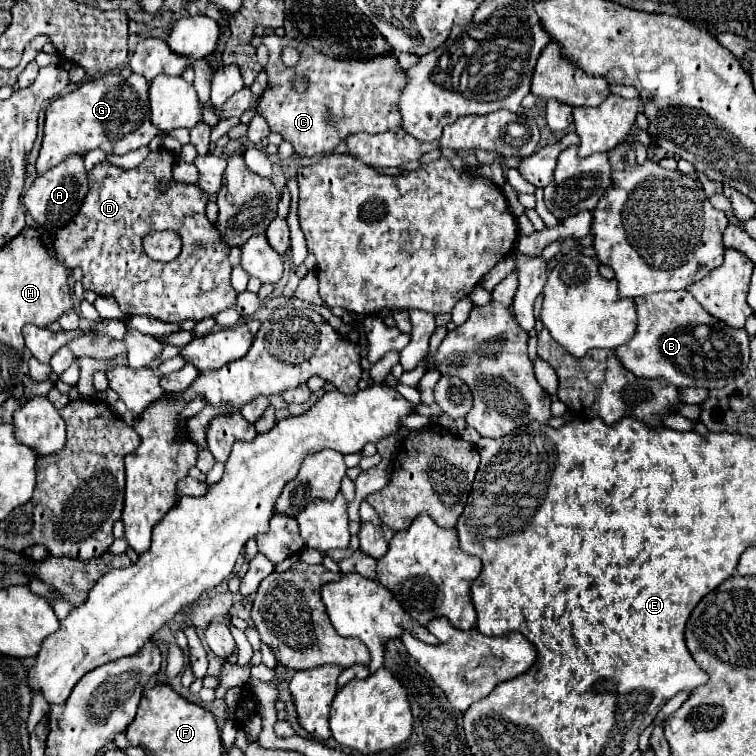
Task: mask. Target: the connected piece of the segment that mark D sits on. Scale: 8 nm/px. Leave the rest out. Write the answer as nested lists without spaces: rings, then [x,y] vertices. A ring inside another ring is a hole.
[[[166,149],[152,151],[136,169],[120,169],[110,163],[98,163],[88,175],[88,195],[78,211],[78,215],[54,237],[56,257],[68,267],[80,267],[84,273],[84,289],[96,295],[114,297],[126,315],[150,315],[166,323],[182,323],[186,319],[202,321],[214,317],[218,311],[236,305],[236,291],[230,285],[230,263],[228,247],[220,241],[218,231],[206,219],[204,209],[208,195],[196,185],[184,185],[172,179],[174,155]],[[166,185],[164,191],[158,187]],[[152,231],[174,231],[182,237],[182,253],[168,263],[158,263],[150,259],[142,249],[142,237]]]

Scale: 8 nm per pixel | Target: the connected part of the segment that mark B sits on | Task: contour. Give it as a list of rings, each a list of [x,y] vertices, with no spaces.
[[[688,291],[652,293],[634,301],[638,307],[638,333],[624,347],[618,347],[616,355],[636,377],[662,377],[676,387],[720,389],[746,371],[750,359],[746,331],[732,329],[708,315]]]

